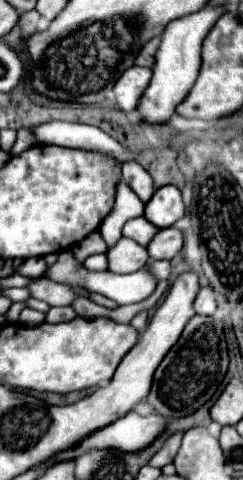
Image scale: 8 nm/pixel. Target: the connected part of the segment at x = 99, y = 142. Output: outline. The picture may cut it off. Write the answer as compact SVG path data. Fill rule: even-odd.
M46 122L32 128L32 134L38 140L38 144L90 148L114 156L120 164L128 160L128 152L124 152L124 148L114 138L110 138L96 126L72 124L72 122Z

